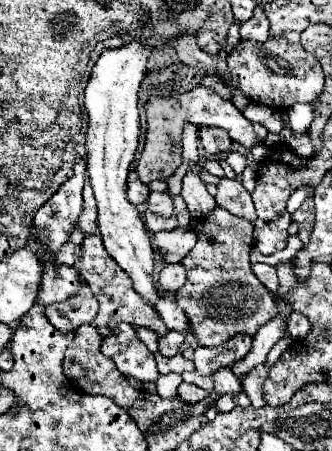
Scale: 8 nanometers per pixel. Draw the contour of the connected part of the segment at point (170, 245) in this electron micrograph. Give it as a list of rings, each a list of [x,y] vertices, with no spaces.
[[[176,228],[170,232],[158,232],[154,244],[160,250],[164,262],[182,262],[182,258],[194,248],[196,234],[188,228]]]

